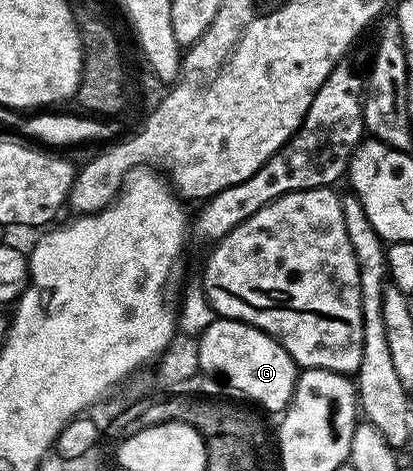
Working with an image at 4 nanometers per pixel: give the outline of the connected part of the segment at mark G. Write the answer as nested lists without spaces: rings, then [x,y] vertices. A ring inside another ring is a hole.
[[[216,319],[201,333],[198,345],[199,369],[210,378],[222,377],[245,397],[258,401],[274,415],[289,406],[297,386],[299,367],[275,338],[242,321]]]

